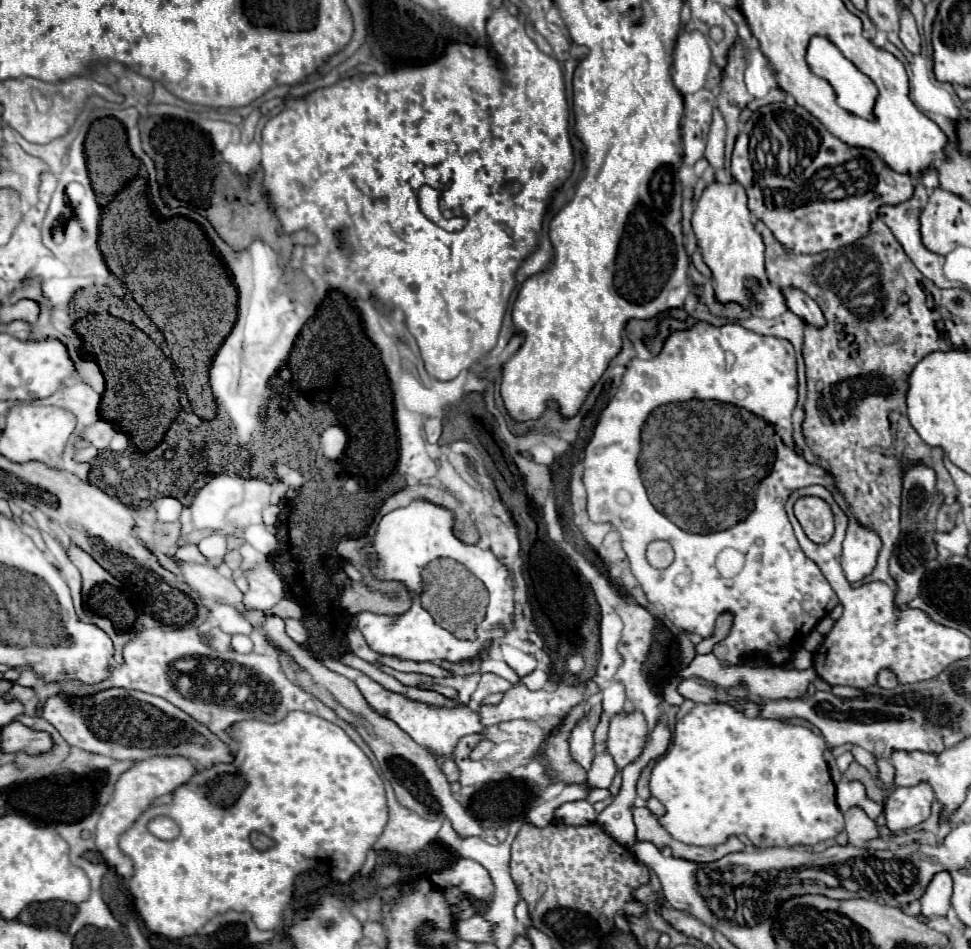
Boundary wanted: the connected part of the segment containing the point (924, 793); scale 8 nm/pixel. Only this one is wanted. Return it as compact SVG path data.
M918 783L912 787L896 787L888 801L884 803L886 827L890 831L910 829L930 817L932 787L928 783Z

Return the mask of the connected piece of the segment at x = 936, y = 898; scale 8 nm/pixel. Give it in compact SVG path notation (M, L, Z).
M948 871L936 873L932 877L922 901L922 915L946 915L952 897L952 877Z

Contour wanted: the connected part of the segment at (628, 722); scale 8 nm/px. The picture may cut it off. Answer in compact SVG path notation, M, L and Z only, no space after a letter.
M640 711L616 713L610 719L606 751L614 757L618 769L624 769L640 757L648 743L648 725Z

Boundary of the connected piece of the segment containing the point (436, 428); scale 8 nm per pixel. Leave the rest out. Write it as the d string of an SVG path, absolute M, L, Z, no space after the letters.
M428 417L428 419L424 421L424 431L426 431L428 443L436 443L438 437L440 437L440 433L442 433L442 419L438 419L438 417Z

